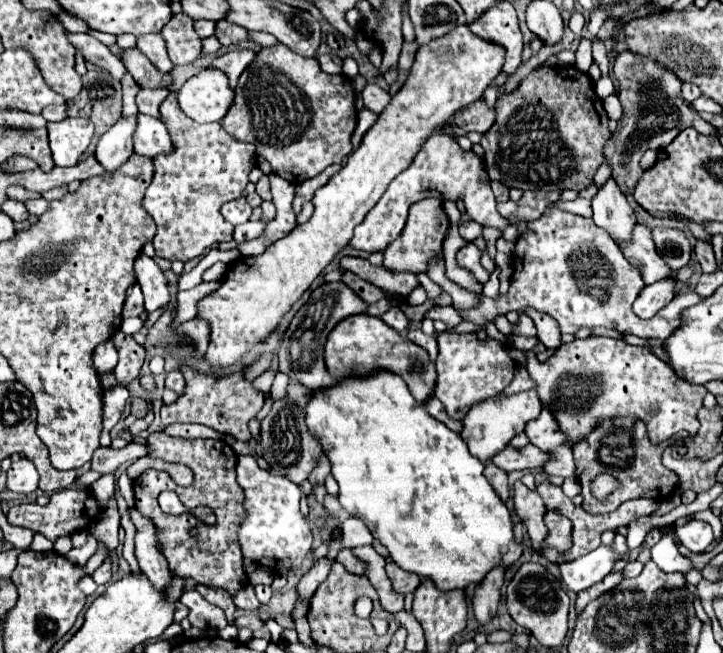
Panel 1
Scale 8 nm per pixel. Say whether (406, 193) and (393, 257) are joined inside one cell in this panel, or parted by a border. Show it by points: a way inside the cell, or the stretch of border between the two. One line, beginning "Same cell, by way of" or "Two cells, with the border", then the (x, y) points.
Two cells, with the border (384, 252), (386, 247), (389, 247), (389, 244), (402, 234), (409, 215), (409, 208), (414, 203), (429, 198), (443, 200)

